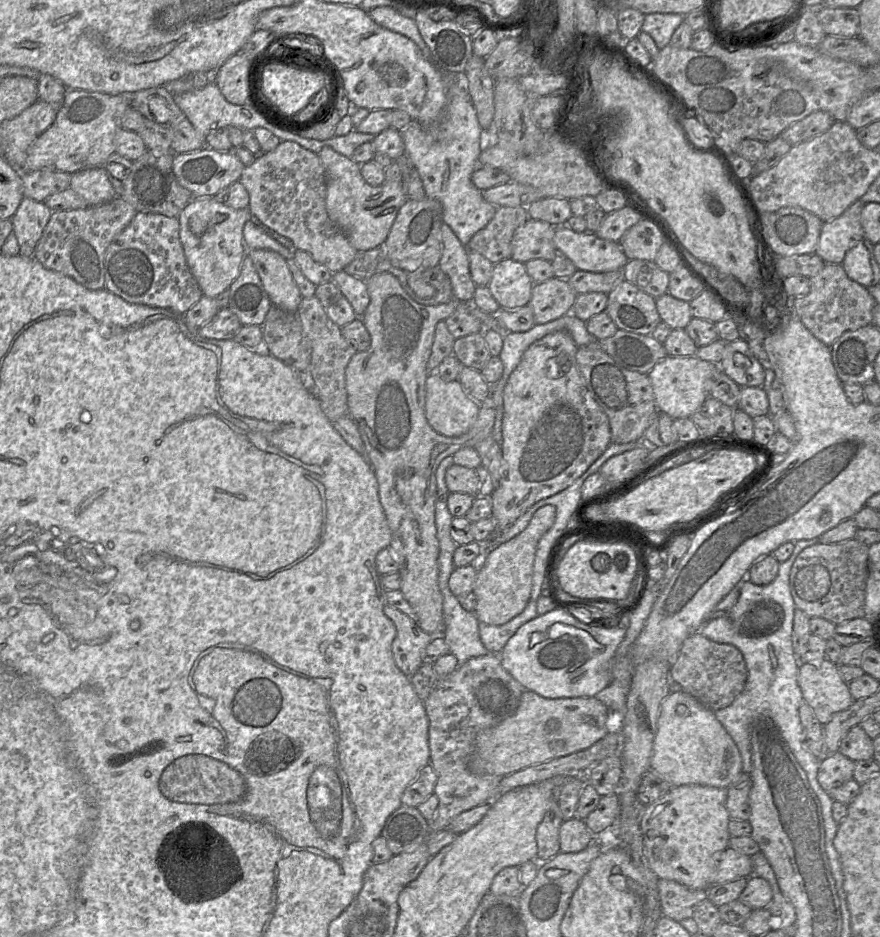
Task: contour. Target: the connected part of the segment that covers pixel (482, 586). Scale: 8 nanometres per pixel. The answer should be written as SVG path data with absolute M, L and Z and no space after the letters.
M547 505L536 511L528 526L511 540L487 551L484 558L477 561L477 577L472 592L476 597L474 614L479 622L492 626L506 624L519 615L527 606L532 589L533 565L537 544L541 536L547 532L555 522L556 509Z

